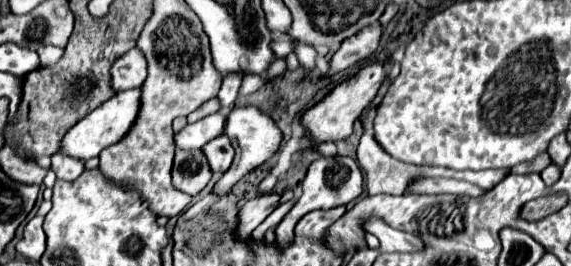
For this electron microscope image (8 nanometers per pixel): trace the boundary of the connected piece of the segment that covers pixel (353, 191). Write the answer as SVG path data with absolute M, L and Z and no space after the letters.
M321 157L317 161L311 163L307 177L301 183L303 187L303 195L297 201L297 205L283 217L283 221L277 225L275 233L277 233L277 243L283 247L287 243L291 243L293 239L293 227L295 223L309 211L313 209L335 209L341 205L349 205L351 201L355 201L361 193L363 193L363 173L361 167L351 159L351 157Z

